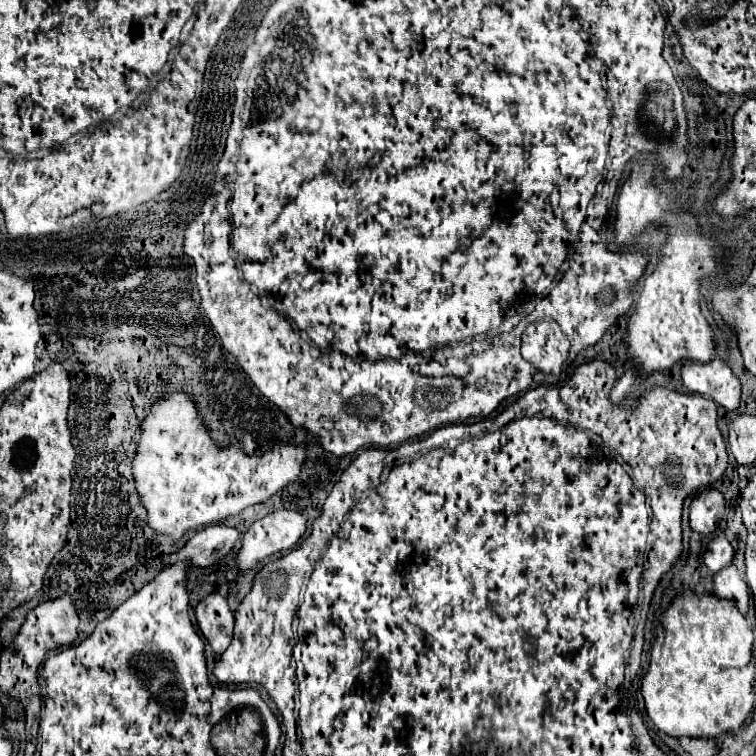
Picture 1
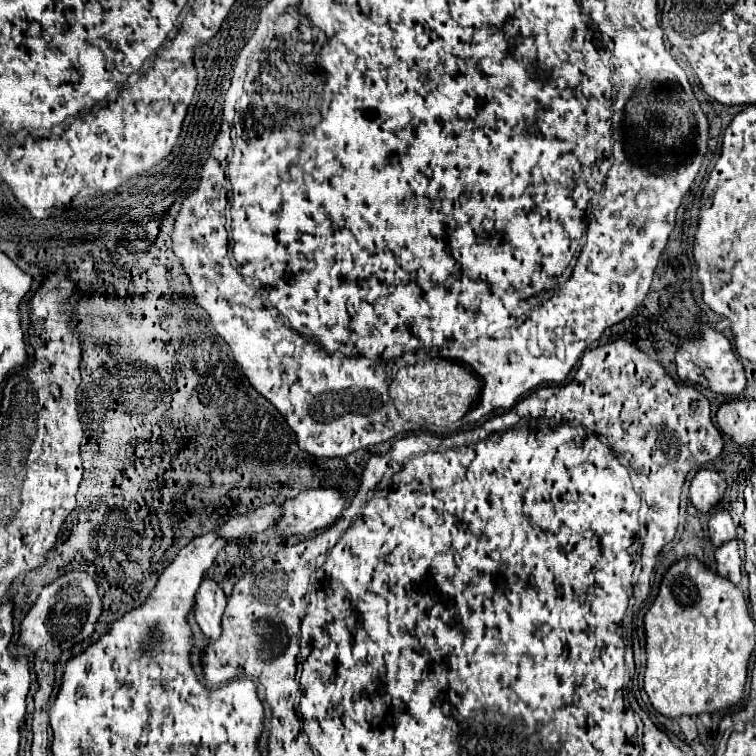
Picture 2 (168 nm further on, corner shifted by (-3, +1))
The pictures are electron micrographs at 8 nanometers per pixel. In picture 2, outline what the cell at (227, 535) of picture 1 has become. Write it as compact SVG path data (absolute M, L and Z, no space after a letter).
M261 504L241 516L231 518L223 528L219 528L219 534L227 540L239 540L249 534L257 534L273 526L279 518L283 516L283 506L281 504Z

